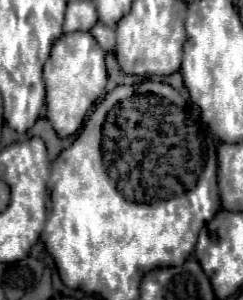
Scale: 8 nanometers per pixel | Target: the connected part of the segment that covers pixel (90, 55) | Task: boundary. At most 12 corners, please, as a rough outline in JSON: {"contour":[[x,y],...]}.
{"contour":[[62,34],[44,64],[46,118],[82,128],[106,86],[104,50]]}

